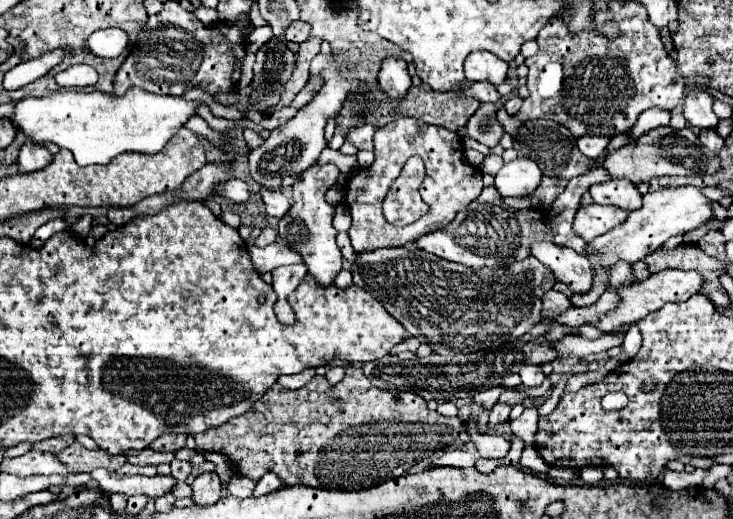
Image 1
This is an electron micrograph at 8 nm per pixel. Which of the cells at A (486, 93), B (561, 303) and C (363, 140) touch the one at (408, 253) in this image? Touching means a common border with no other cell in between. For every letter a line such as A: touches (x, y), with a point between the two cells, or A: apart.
A: apart
B: touches (541, 302)
C: apart

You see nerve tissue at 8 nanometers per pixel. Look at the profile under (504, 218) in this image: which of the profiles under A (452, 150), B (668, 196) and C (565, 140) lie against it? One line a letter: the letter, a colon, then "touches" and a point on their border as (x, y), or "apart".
A: touches (451, 219)
B: touches (586, 250)
C: touches (581, 175)

